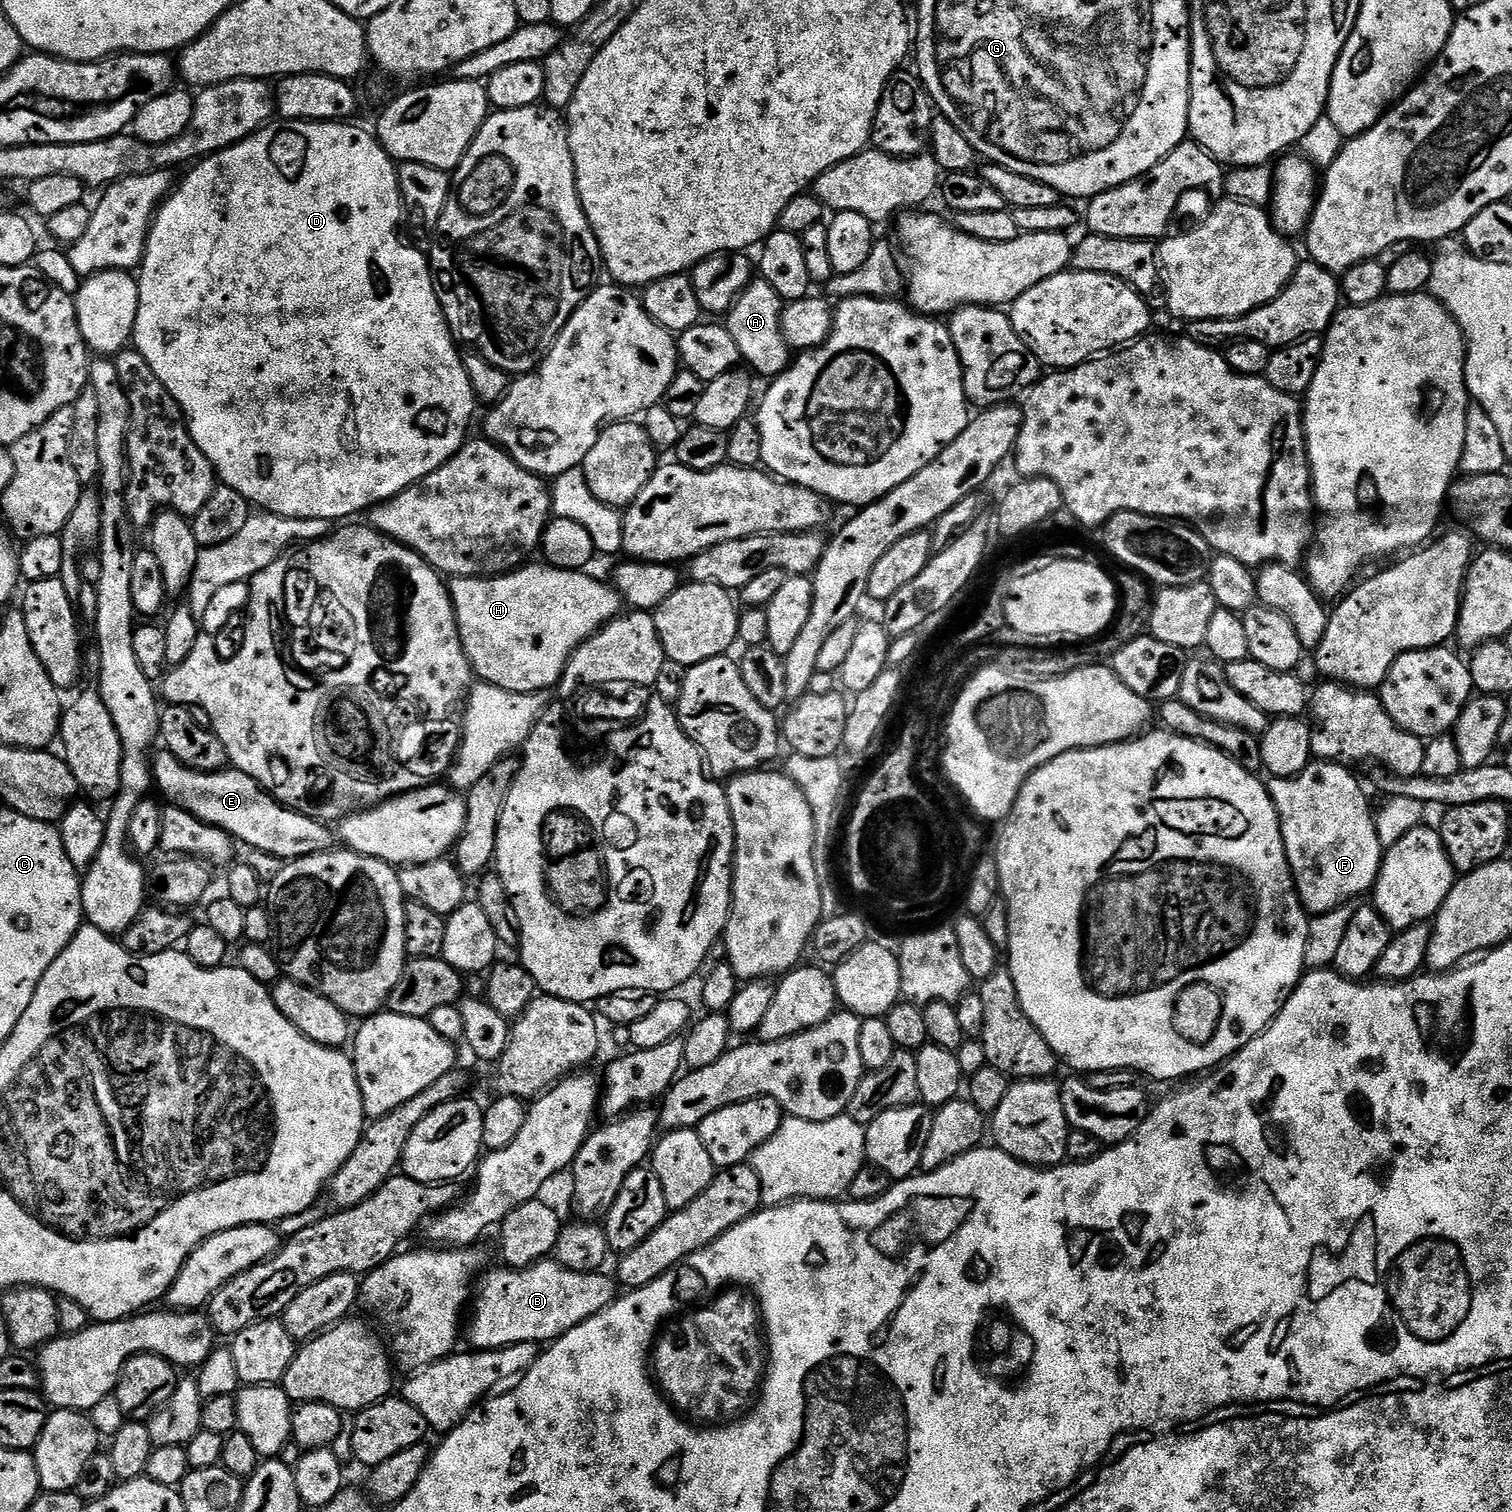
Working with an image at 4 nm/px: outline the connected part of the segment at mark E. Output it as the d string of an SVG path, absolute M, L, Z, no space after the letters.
M161 751L159 755L152 760L152 778L155 787L160 787L161 794L168 799L167 803L194 814L204 824L213 824L227 832L233 841L285 862L296 860L299 856L333 851L334 832L328 829L331 827L327 823L280 804L245 772L231 766L219 772L199 772L174 758L174 754Z

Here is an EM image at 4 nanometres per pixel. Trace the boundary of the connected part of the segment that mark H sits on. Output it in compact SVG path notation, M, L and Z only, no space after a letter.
M539 563L502 576L461 576L451 581L460 641L473 673L485 684L511 692L555 689L572 651L621 615L620 593L611 583L603 584L584 570L571 572Z

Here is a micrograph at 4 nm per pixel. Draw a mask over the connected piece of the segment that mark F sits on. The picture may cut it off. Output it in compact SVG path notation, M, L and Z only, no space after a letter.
M1313 762L1296 776L1267 781L1268 792L1272 795L1280 819L1284 849L1292 871L1292 881L1296 884L1296 893L1305 909L1312 914L1334 910L1339 904L1349 903L1356 898L1352 896L1360 896L1364 891L1365 895L1375 885L1386 851L1378 838L1374 808L1368 805L1363 786L1348 772L1351 771L1343 764Z

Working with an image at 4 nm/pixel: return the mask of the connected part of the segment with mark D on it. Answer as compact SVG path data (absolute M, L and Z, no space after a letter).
M277 119L277 120L276 120L276 121L275 121L275 122L269 122L269 123L267 123L267 124L265 124L265 125L264 125L264 127L262 127L262 128L259 128L259 130L258 130L258 131L256 131L256 132L255 132L255 134L254 134L254 135L253 135L253 136L248 136L248 137L246 137L246 138L245 138L245 139L244 139L244 140L243 140L243 141L242 141L242 142L238 142L238 143L237 143L237 144L235 144L235 145L234 145L234 146L230 146L230 147L229 147L229 148L224 148L224 149L223 149L223 150L221 150L221 152L214 152L214 153L212 153L212 155L211 155L211 156L205 156L205 157L204 157L204 159L202 159L202 160L198 160L198 161L195 161L195 163L193 163L193 164L192 164L192 165L191 165L191 167L189 167L189 168L188 168L188 169L187 169L187 171L185 171L185 172L188 172L188 171L189 171L189 172L188 172L188 173L186 173L186 174L185 174L185 176L184 176L184 177L182 177L182 178L181 178L181 180L180 180L180 177L179 177L179 180L178 180L178 183L177 183L177 184L176 184L176 185L175 185L175 187L173 187L173 188L172 188L172 190L171 190L171 191L170 191L170 192L169 192L169 193L168 193L168 195L167 195L167 196L165 196L165 197L164 197L164 199L163 199L163 201L162 201L162 203L161 203L161 205L160 205L160 207L159 207L159 208L157 208L157 209L156 209L156 214L155 214L155 217L154 217L154 219L153 219L153 222L152 222L152 226L151 226L151 228L149 228L149 230L148 230L148 244L147 244L147 245L146 245L146 246L145 246L145 247L144 247L144 258L143 258L143 261L142 261L142 263L141 263L141 265L140 265L140 267L139 267L139 269L138 269L138 279L139 279L139 281L140 281L140 301L139 301L139 302L138 302L138 318L137 318L137 319L136 319L136 330L135 330L135 333L134 333L134 347L135 347L135 349L136 349L136 351L138 351L138 352L140 352L140 353L141 353L141 354L142 354L142 358L146 358L146 362L150 362L150 370L154 370L154 374L155 374L155 375L156 375L156 377L157 377L157 378L158 378L158 382L162 382L162 386L163 386L163 387L164 387L164 388L165 388L165 390L167 390L167 391L168 391L168 393L169 393L169 394L170 394L170 395L171 395L171 396L172 396L172 397L173 397L173 398L174 398L174 402L175 402L175 403L176 403L176 405L178 405L178 406L179 406L179 408L180 408L180 414L181 414L181 416L183 416L183 418L184 418L184 423L185 423L185 424L187 424L187 426L188 426L188 433L189 433L189 434L191 434L191 436L192 436L192 437L193 437L193 438L194 438L194 442L195 442L195 443L196 443L196 445L197 445L197 446L198 446L198 450L202 450L202 454L206 454L206 458L207 458L207 459L208 459L208 461L209 461L209 462L210 462L210 463L212 463L212 466L213 466L213 468L215 468L215 469L216 469L216 475L217 475L217 477L218 477L218 480L219 480L219 483L220 483L220 484L225 484L225 485L226 485L226 486L230 486L230 487L231 487L231 488L233 488L233 489L234 489L234 490L238 490L238 494L242 494L242 498L246 498L246 499L247 499L247 500L248 500L248 502L249 502L249 504L251 504L251 505L253 505L253 506L255 506L255 507L256 507L256 508L257 508L257 509L260 509L260 510L263 510L263 511L266 511L266 512L272 512L272 513L273 513L273 514L275 514L275 516L285 516L285 517L286 517L286 518L298 518L298 519L299 519L299 520L305 520L305 519L306 519L306 518L314 518L314 519L315 519L315 520L326 520L326 521L329 521L329 522L335 522L335 520L340 520L340 521L336 521L336 522L344 522L344 521L347 521L347 520L348 520L348 519L349 519L349 518L356 518L356 517L359 517L359 516L356 516L356 515L358 515L358 514L359 514L359 512L361 512L361 514L364 514L364 513L367 513L367 512L368 512L368 511L369 511L369 510L371 510L371 508L373 508L373 507L374 507L374 505L376 505L376 504L383 504L383 503L384 503L384 501L386 501L386 500L392 500L392 499L394 499L394 498L395 498L395 497L396 497L396 495L398 495L398 494L399 494L399 493L400 493L400 492L401 492L401 491L402 491L402 490L406 490L406 489L407 489L407 488L408 488L408 487L410 487L410 486L411 486L411 485L412 485L412 484L417 484L417 482L418 482L418 481L420 481L420 480L421 480L421 479L422 479L422 478L426 478L426 477L427 477L427 476L429 476L429 475L430 475L430 474L431 474L431 473L432 473L432 472L433 472L433 471L434 471L434 470L438 470L438 469L439 469L439 468L441 468L441 467L442 467L442 466L443 466L443 465L444 465L444 464L445 464L445 462L447 462L447 461L448 461L448 459L449 459L449 458L450 458L450 457L451 457L451 456L452 456L452 455L453 455L453 454L454 454L454 453L455 453L455 452L456 452L456 451L458 451L458 449L460 449L460 448L461 448L461 447L462 447L462 446L463 446L463 444L464 444L464 443L465 443L465 442L466 442L466 441L467 441L467 440L468 440L468 439L469 439L469 436L470 436L470 433L468 433L468 427L470 427L470 426L471 426L471 424L472 424L472 415L474 415L474 414L475 414L475 412L476 412L476 411L478 411L478 405L477 405L477 403L476 403L476 395L475 395L475 394L474 394L474 390L473 390L473 389L472 389L472 387L471 387L471 386L470 386L470 378L466 378L466 370L465 370L465 369L464 369L464 356L463 356L463 355L462 355L462 352L459 352L459 350L458 350L458 349L456 349L456 344L455 344L455 342L454 342L454 341L452 341L452 339L454 339L454 333L453 333L453 331L452 331L452 329L451 329L451 328L449 328L449 327L448 327L448 320L447 320L447 319L446 319L446 317L444 317L444 308L443 308L443 307L442 307L442 305L440 305L440 299L439 299L439 298L438 298L438 294L437 294L437 293L436 293L436 287L435 287L435 286L434 286L434 282L433 282L433 281L432 281L432 269L431 269L431 267L430 267L430 260L429 260L429 257L428 257L428 256L427 256L427 255L425 255L425 253L424 253L424 256L423 256L423 254L422 254L422 253L420 253L420 252L419 252L419 250L418 250L418 249L416 249L416 248L411 248L411 246L410 246L410 245L408 245L408 244L403 244L403 242L402 242L402 241L400 241L400 228L401 228L401 224L402 224L402 209L401 209L401 206L400 206L400 191L399 191L399 190L398 190L398 174L397 174L397 173L396 173L396 169L397 169L397 167L398 167L398 164L397 164L397 161L395 161L395 160L393 160L393 159L392 159L392 155L390 155L390 154L389 154L389 153L388 153L388 151L386 151L386 150L385 150L385 149L384 149L384 147L383 147L383 146L382 146L382 145L381 145L381 144L380 144L380 141L379 141L379 140L377 140L377 139L376 139L376 137L375 137L375 135L373 135L373 133L372 133L372 132L371 132L371 131L369 131L369 129L368 129L368 132L367 132L367 130L366 130L366 129L364 129L364 128L355 128L355 126L354 126L354 125L355 125L355 123L352 123L352 122L333 122L333 121L331 121L331 120L281 120L281 119Z

